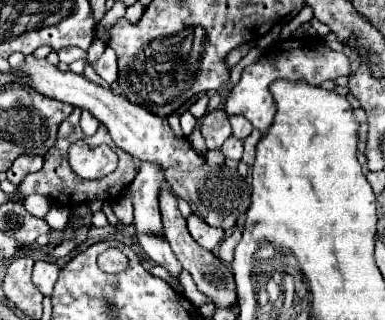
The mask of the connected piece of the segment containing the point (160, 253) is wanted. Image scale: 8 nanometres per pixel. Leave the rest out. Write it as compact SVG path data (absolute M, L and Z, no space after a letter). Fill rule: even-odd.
M139 237L139 245L149 255L151 261L155 261L161 267L165 267L169 271L169 275L179 283L179 275L181 275L183 267L177 261L177 257L173 255L173 251L171 251L167 241L161 241L161 237Z

